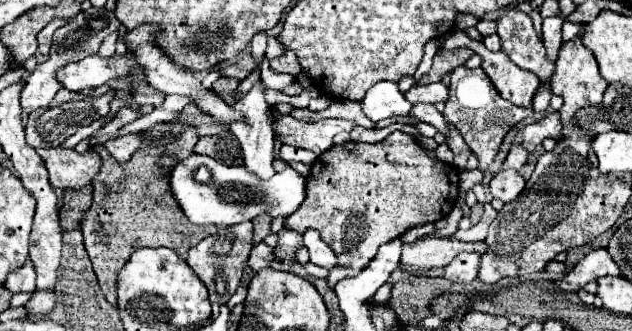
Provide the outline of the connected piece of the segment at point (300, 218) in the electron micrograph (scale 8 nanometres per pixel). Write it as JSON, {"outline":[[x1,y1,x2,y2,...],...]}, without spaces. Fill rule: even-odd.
{"outline":[[394,131,376,145,350,141,344,145,332,145,330,151,322,153,314,161,310,175,306,179,306,201,294,215,290,215,284,221,284,225,300,233,304,233,310,227,320,231,322,239,338,255,338,267,342,267,344,271,344,273,332,273,326,279,328,285,334,287,338,279,362,271,362,267,366,267,366,263,374,259,380,245,396,237,402,237,410,227,444,219,452,211,458,199,458,189,460,189,460,177,454,165,430,159,428,151,412,135,404,131]]}

